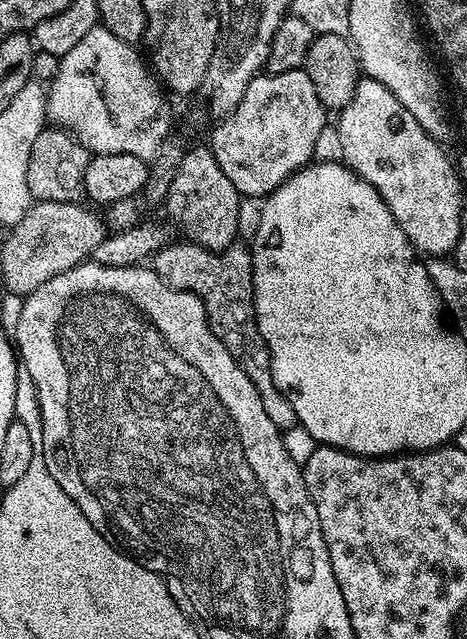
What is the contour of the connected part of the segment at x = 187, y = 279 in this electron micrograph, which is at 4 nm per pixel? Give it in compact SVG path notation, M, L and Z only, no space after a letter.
M191 242L169 243L168 247L151 257L150 267L153 272L164 279L171 288L180 288L184 292L192 292L204 304L208 315L208 324L212 328L222 346L238 362L238 366L254 382L258 394L262 398L262 406L266 406L266 414L270 414L270 422L281 430L297 427L294 406L286 402L284 395L274 386L274 378L270 370L270 350L258 330L256 311L252 305L252 253L243 243L237 242L223 252L211 252L200 244Z

